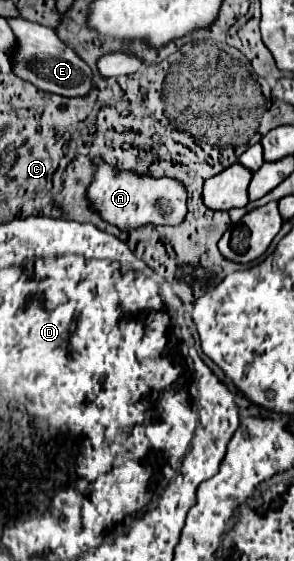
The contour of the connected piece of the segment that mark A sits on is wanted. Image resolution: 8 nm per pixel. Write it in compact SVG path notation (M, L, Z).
M103 160L97 162L97 172L87 188L87 196L95 212L101 214L103 220L115 224L119 230L129 232L133 228L145 224L181 224L187 214L187 194L181 182L171 178L151 178L151 176L135 176L131 172L117 172L113 166L105 164Z

